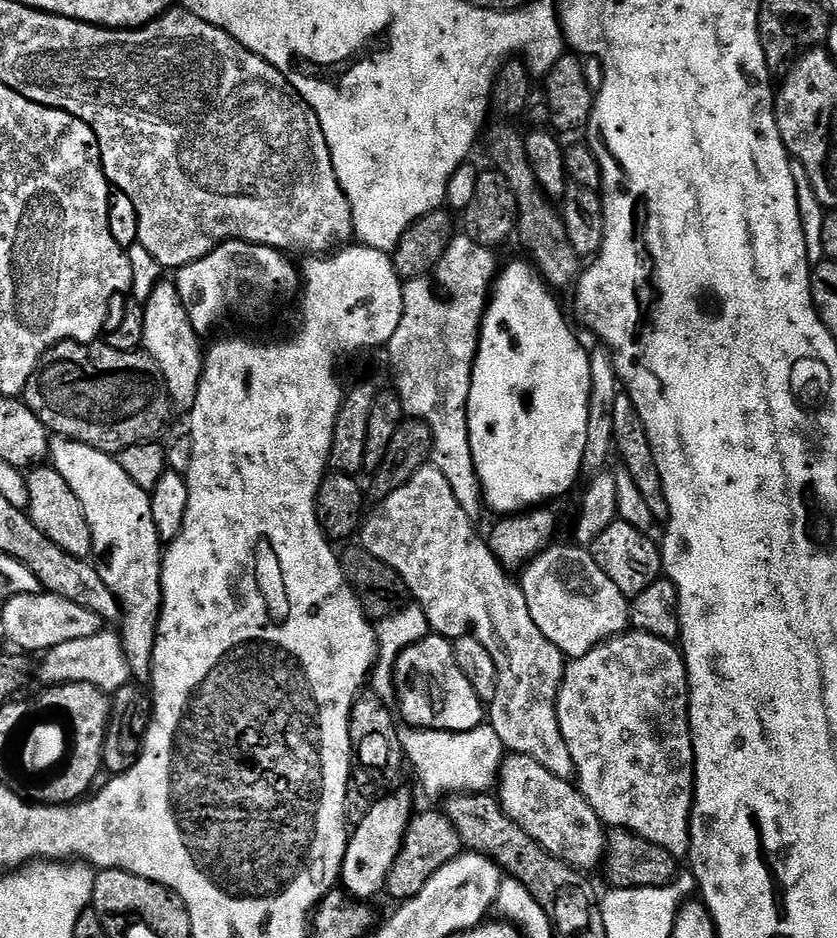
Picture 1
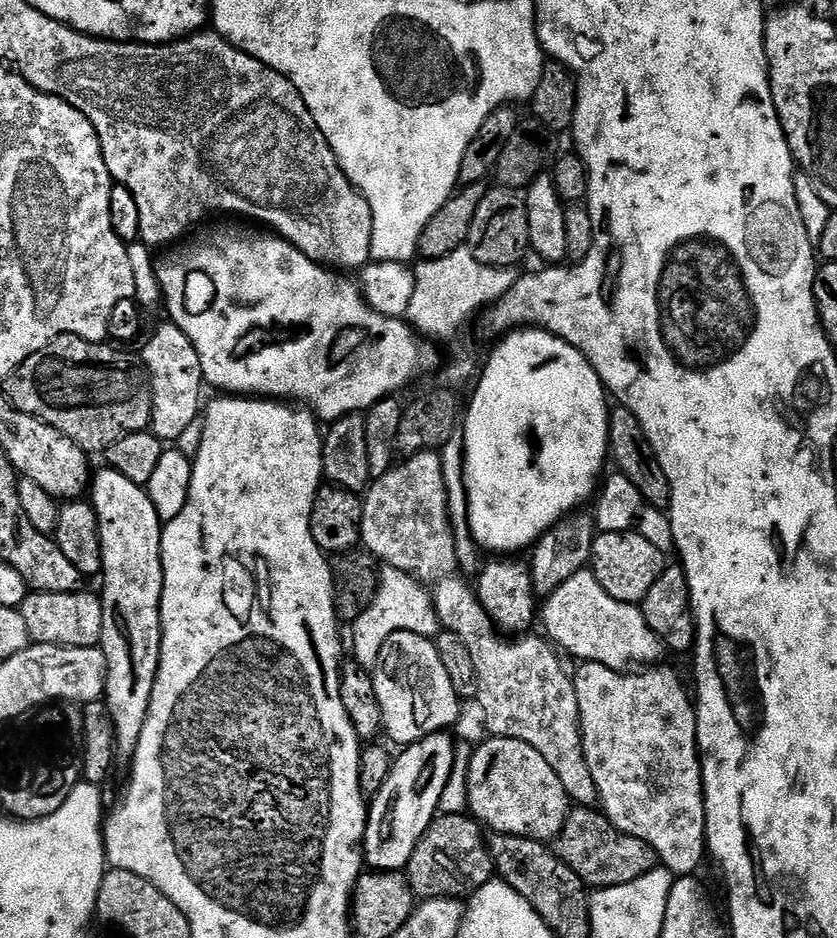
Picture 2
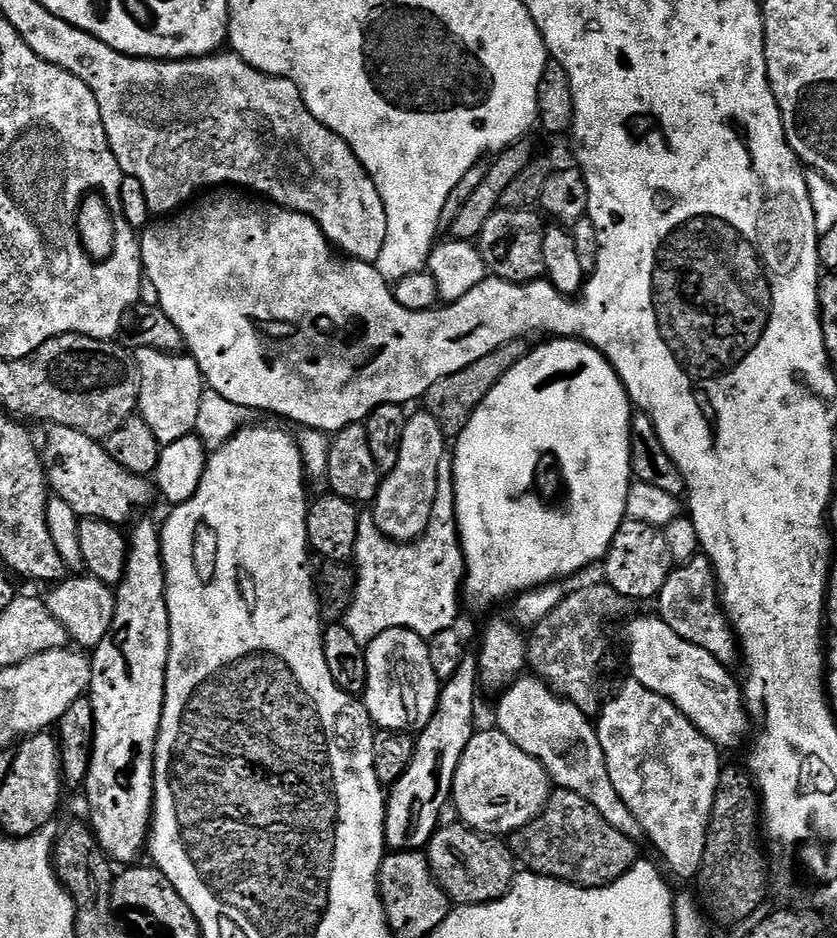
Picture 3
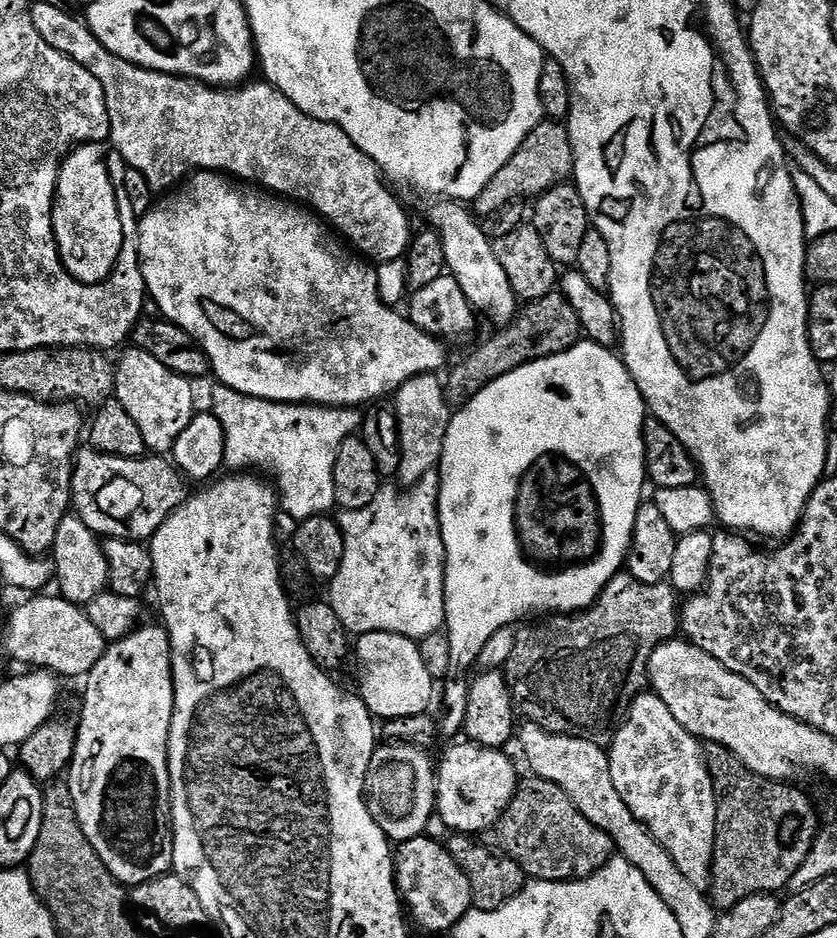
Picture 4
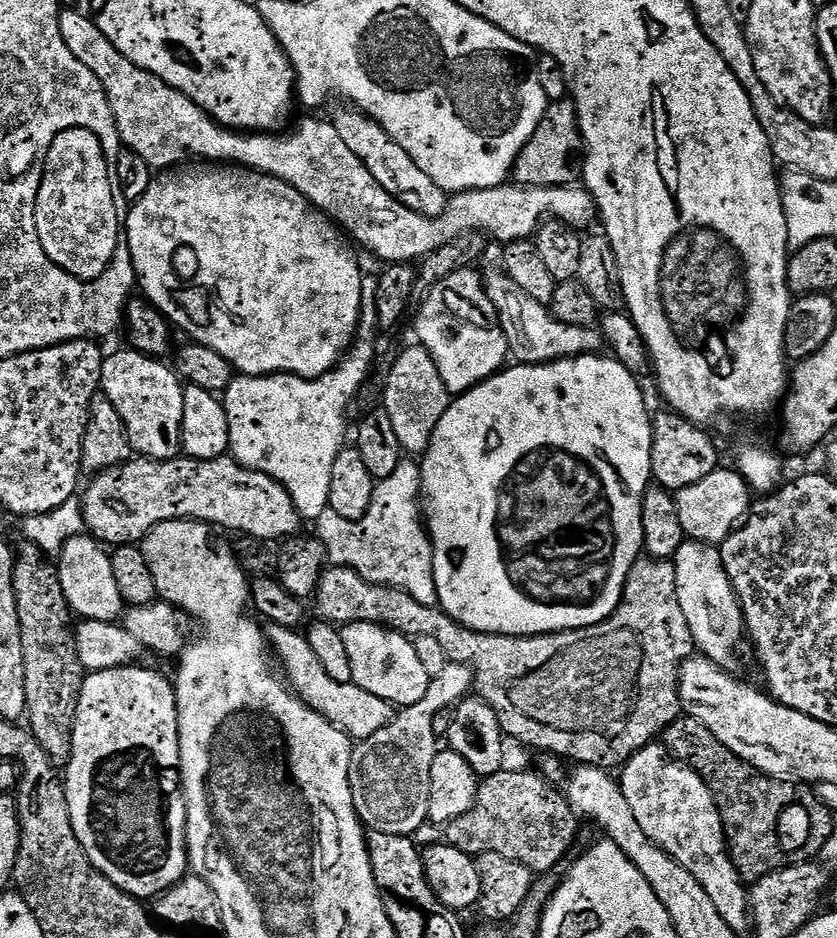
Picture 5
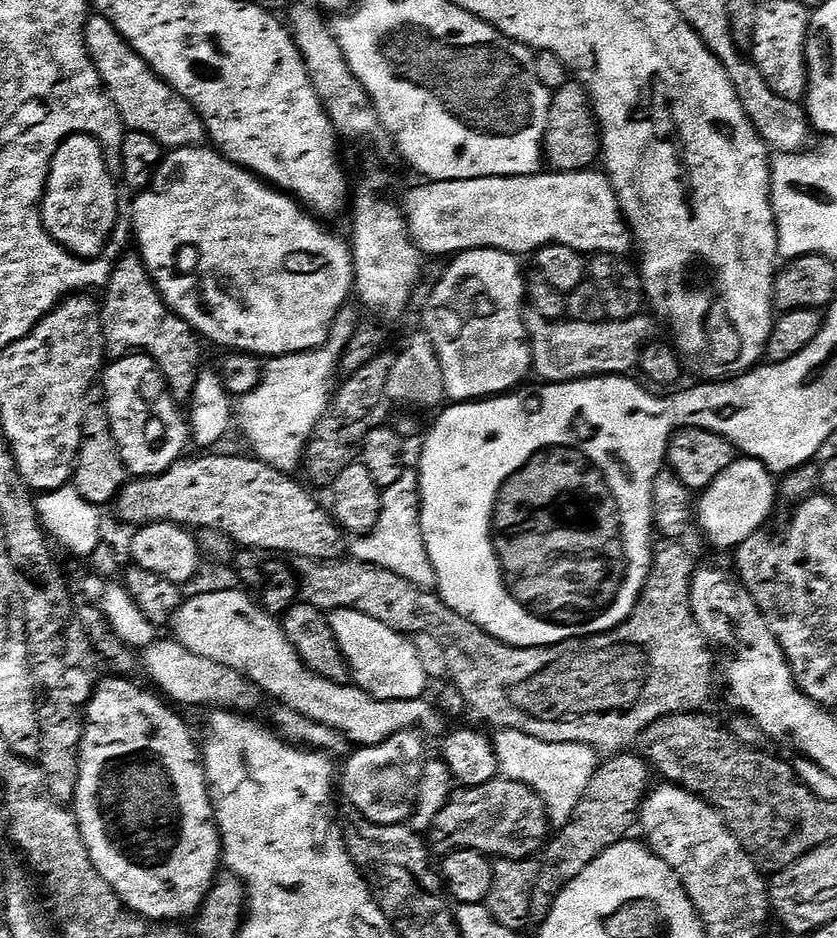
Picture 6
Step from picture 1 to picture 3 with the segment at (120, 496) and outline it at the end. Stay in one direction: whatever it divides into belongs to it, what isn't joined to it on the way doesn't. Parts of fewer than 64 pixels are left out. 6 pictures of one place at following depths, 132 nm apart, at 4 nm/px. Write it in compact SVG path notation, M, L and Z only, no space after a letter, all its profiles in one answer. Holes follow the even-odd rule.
M143 520L130 532L126 574L115 589L116 609L112 628L90 656L90 699L94 706L96 733L92 743L90 770L82 785L82 792L88 795L88 812L92 815L90 827L96 833L100 851L120 866L135 865L139 861L136 859L140 855L143 857L146 852L154 802L154 754L164 713L164 687L170 650L170 618L164 597L164 559L160 545L160 528Z

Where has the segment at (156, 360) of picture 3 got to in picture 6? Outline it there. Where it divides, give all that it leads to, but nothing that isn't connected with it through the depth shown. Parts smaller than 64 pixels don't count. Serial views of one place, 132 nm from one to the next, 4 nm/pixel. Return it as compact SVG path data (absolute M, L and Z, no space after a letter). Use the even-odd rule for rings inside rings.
M129 354L113 359L103 369L102 387L114 442L133 477L162 474L185 455L184 447L190 444L189 421L180 413L181 405L172 399L152 357Z

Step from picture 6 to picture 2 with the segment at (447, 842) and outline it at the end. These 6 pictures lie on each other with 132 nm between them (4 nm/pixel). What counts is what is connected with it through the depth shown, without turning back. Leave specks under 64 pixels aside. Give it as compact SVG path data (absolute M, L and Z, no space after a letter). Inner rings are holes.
M578 806L571 811L566 827L555 837L554 851L584 879L585 884L596 890L634 882L634 878L642 878L642 874L650 874L658 867L655 849L642 842L642 838L618 830L603 811L588 806Z

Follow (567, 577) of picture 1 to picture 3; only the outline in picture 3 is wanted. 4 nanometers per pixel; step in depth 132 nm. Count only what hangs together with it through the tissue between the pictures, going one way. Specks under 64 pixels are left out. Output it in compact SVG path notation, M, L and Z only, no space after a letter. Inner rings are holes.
M656 614L651 616L640 616L637 620L632 620L628 624L628 668L632 671L631 679L637 684L646 686L646 690L654 690L662 698L666 698L706 738L714 741L717 748L727 750L736 748L745 740L750 732L750 717L744 706L744 693L741 685L731 676L729 669L717 661L706 650L686 642L685 638L680 638L674 634Z

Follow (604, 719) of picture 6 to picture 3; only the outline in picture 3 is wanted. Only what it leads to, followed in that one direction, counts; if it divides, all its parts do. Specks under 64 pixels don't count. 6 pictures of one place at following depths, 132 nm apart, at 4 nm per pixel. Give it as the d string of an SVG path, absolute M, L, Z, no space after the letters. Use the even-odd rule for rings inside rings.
M607 582L592 584L577 592L569 591L564 601L538 622L527 637L528 668L531 675L537 680L543 680L557 696L563 696L565 700L578 706L578 710L585 712L589 718L599 717L600 709L604 707L609 695L608 679L616 672L616 656L612 653L612 644L608 641L607 634L604 633L604 616L620 616L628 607L628 597L620 596Z

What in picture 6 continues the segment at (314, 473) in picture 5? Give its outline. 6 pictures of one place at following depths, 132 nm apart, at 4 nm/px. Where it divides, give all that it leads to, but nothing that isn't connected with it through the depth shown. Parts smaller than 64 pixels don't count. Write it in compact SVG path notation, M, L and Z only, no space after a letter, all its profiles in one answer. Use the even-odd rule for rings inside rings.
M357 303L344 304L323 346L314 351L271 357L265 363L258 386L239 399L238 426L240 424L257 459L289 474L301 467L308 440L331 404L332 382L338 374L342 354L362 322L360 312Z

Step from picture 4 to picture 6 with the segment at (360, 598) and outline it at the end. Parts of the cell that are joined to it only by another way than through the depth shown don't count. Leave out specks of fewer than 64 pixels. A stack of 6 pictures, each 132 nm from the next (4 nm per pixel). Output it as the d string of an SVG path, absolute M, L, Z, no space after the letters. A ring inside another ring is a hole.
M406 470L394 486L383 489L380 498L380 514L378 526L370 530L364 536L357 536L351 541L350 556L353 560L361 560L364 564L382 566L402 578L406 578L414 586L425 590L436 588L436 571L430 562L430 554L426 550L426 542L422 538L422 526L420 525L420 474L416 470Z

